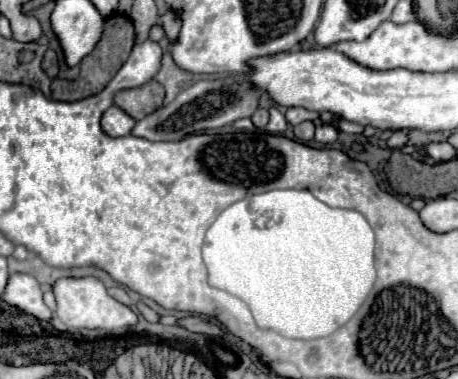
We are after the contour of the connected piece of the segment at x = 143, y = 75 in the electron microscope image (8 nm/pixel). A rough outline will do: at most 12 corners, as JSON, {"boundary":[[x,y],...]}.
{"boundary":[[135,44],[117,72],[119,90],[137,88],[161,70],[163,48]]}

